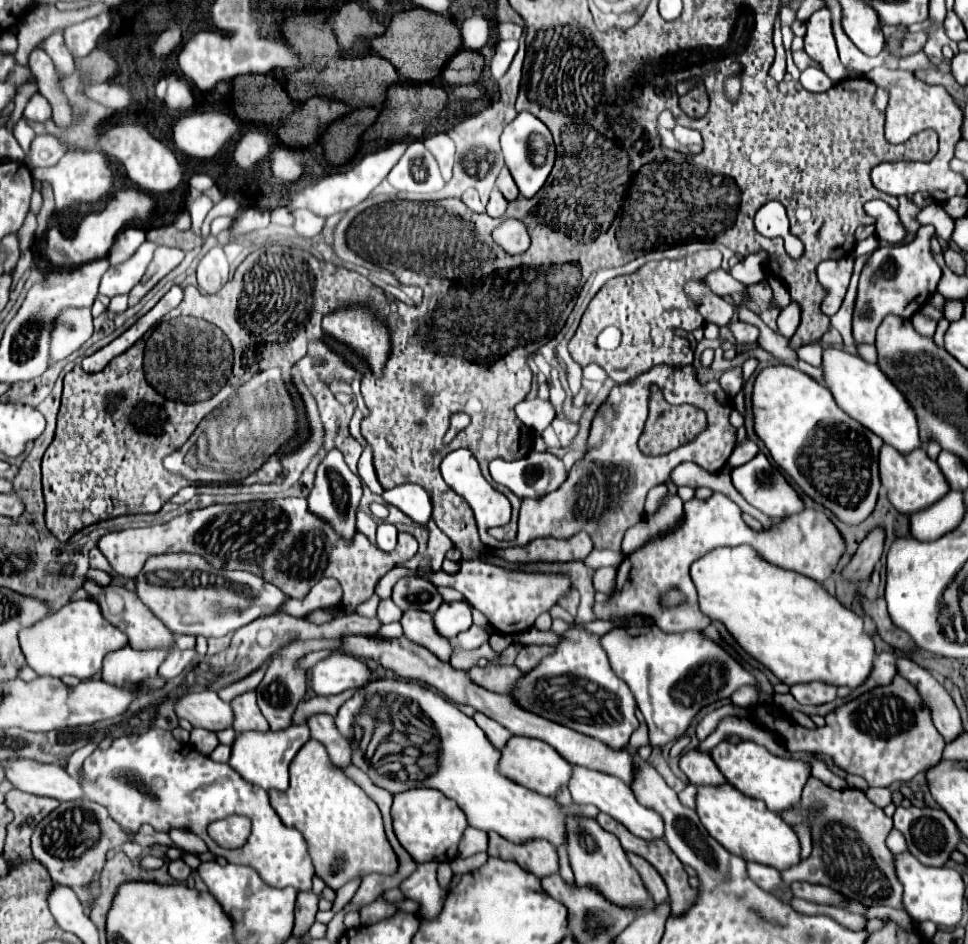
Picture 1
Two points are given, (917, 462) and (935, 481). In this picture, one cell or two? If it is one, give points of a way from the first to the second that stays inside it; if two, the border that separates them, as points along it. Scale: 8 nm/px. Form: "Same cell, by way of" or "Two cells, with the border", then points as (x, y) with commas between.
Same cell, by way of (925, 488), (936, 487)

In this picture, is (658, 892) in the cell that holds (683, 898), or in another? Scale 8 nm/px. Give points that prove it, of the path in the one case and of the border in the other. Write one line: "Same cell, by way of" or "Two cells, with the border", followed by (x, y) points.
Two cells, with the border (626, 852), (638, 854), (657, 869), (657, 872), (661, 874), (667, 885), (669, 900)

